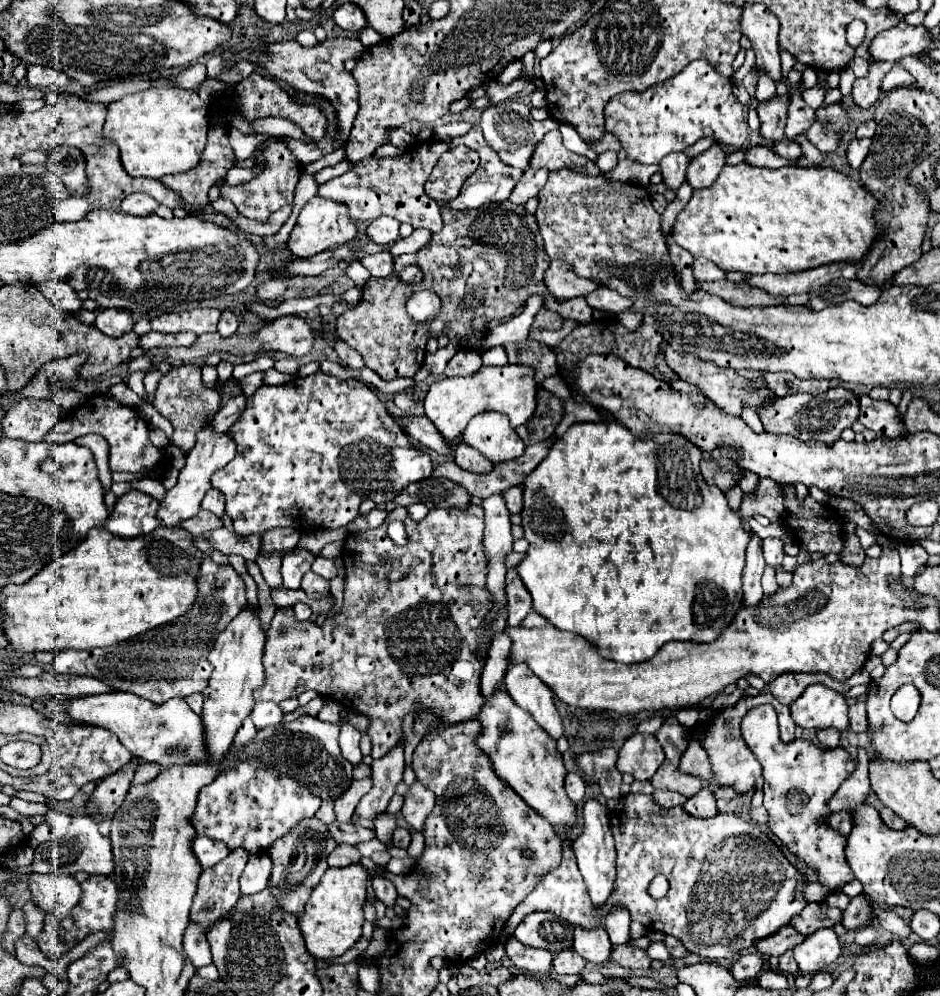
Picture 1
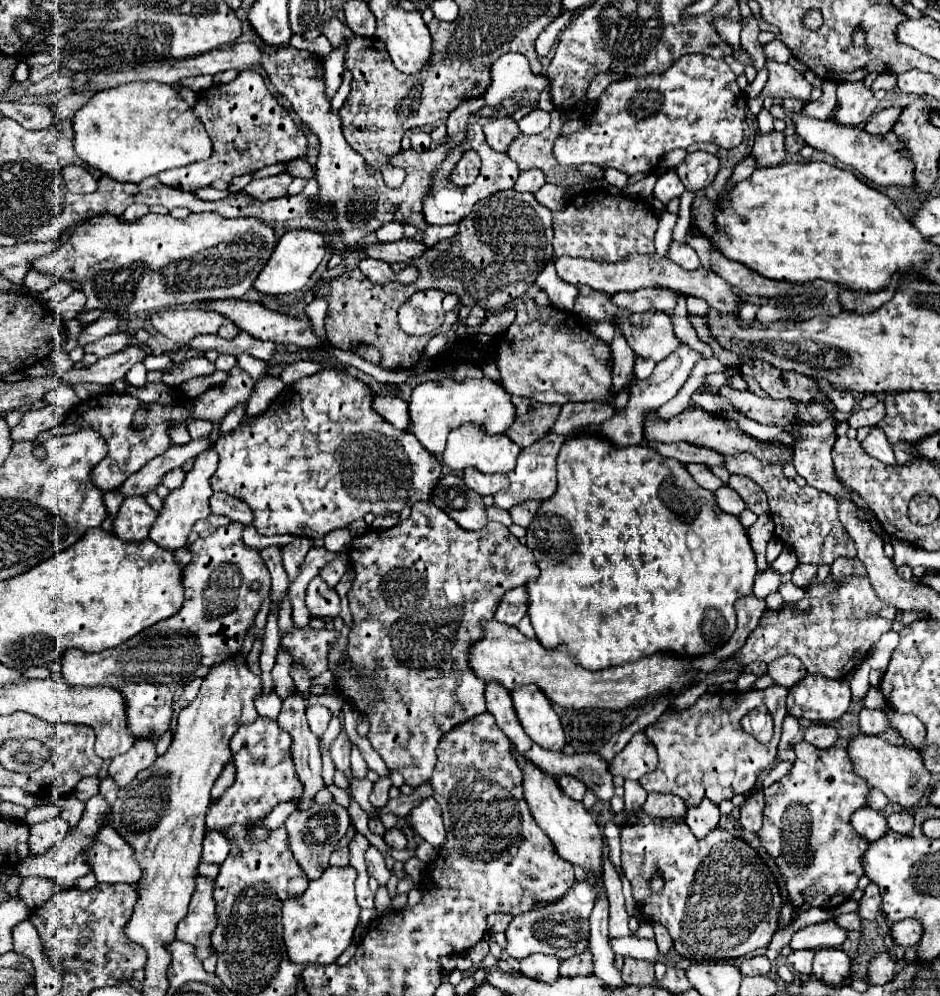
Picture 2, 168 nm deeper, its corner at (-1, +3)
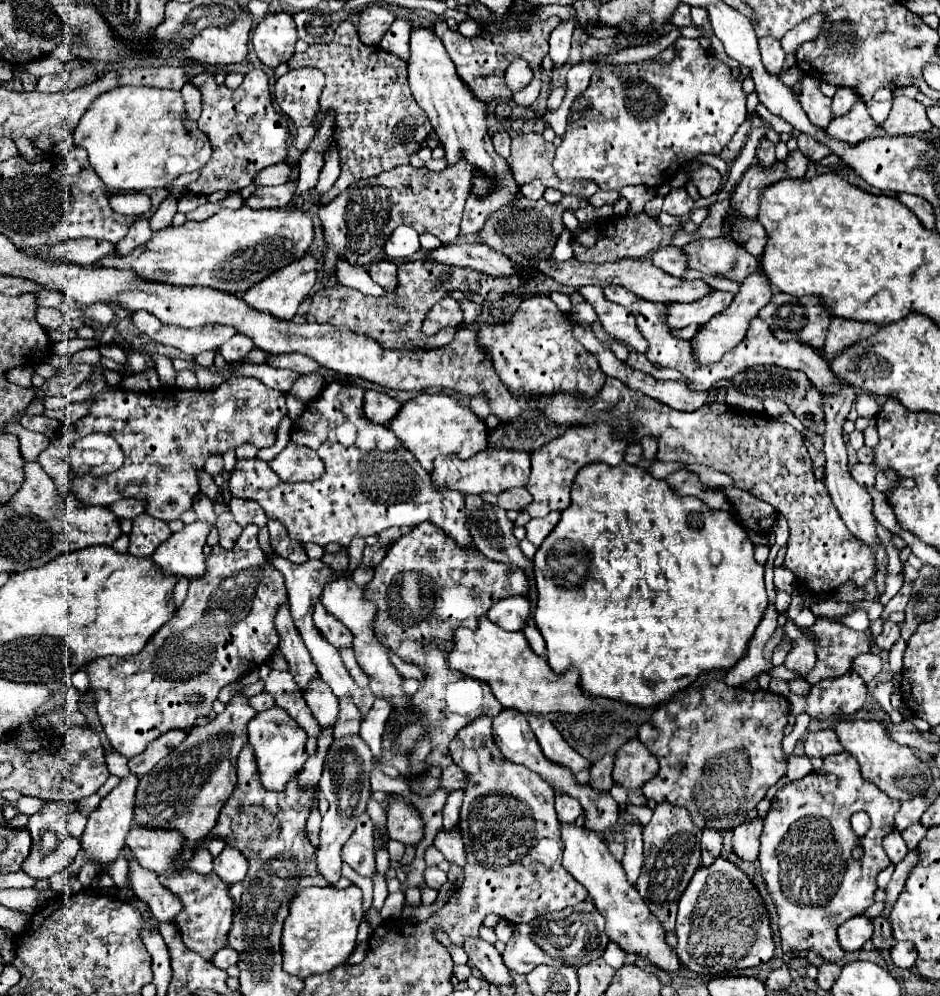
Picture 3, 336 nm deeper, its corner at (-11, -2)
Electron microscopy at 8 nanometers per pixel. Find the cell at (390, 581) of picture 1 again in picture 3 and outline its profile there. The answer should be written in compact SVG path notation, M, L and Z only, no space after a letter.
M422 522L420 526L412 528L412 532L404 534L400 540L388 546L384 560L374 568L374 578L364 588L364 598L376 602L376 618L372 622L376 640L388 650L396 652L404 662L416 664L424 672L424 678L420 680L420 688L409 706L412 714L418 717L418 722L403 726L400 733L395 735L391 732L389 721L395 717L396 712L391 712L389 716L382 740L385 743L397 743L399 751L395 753L391 748L384 748L382 764L394 766L403 777L410 777L412 773L409 754L427 732L428 740L432 742L432 754L428 754L428 768L446 768L452 764L452 758L448 754L448 742L458 734L458 730L480 716L494 718L496 714L500 714L502 706L500 702L496 702L496 698L492 698L492 690L488 690L488 684L476 682L474 678L468 678L466 674L460 674L456 670L448 670L448 650L452 650L452 634L456 632L456 628L464 626L476 630L478 618L484 616L502 596L512 594L528 594L528 576L524 574L524 570L492 562L490 558L484 558L484 554L480 554L476 548L460 550L456 542L452 542L452 538L444 534L444 530L436 530L432 522Z

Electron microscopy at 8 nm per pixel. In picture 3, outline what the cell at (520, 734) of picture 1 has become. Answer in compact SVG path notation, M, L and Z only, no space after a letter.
M570 822L568 826L560 826L560 830L564 842L564 868L580 884L584 884L598 912L606 918L606 934L626 952L638 952L652 960L656 966L674 972L678 968L678 956L674 948L666 944L660 922L652 916L638 890L626 880L624 868L610 854L606 840L602 840L598 834L586 834L584 826L576 826L574 822Z

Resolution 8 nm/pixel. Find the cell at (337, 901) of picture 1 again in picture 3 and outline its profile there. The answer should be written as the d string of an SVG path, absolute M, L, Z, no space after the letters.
M354 884L348 888L308 888L302 890L290 904L290 914L284 922L282 952L284 970L298 978L310 974L326 974L344 964L354 950L358 926L362 922L362 890Z

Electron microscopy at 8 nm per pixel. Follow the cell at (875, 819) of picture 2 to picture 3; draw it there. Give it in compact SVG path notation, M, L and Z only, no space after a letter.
M892 830L892 834L888 834L888 838L884 838L882 846L884 846L888 858L892 860L892 864L898 864L908 854L908 848L906 848L906 844L904 844L898 830Z

